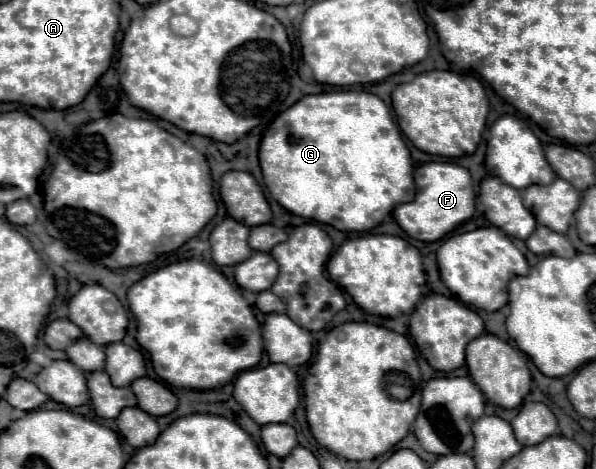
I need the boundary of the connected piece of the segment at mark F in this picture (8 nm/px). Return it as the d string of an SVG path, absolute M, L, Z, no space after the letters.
M427 162L415 168L415 200L395 206L393 216L397 224L415 240L435 242L447 236L451 230L467 222L475 212L473 180L467 168L453 162Z

